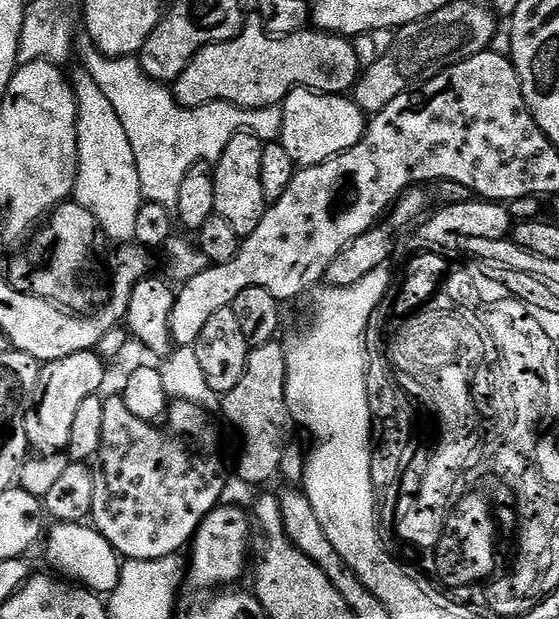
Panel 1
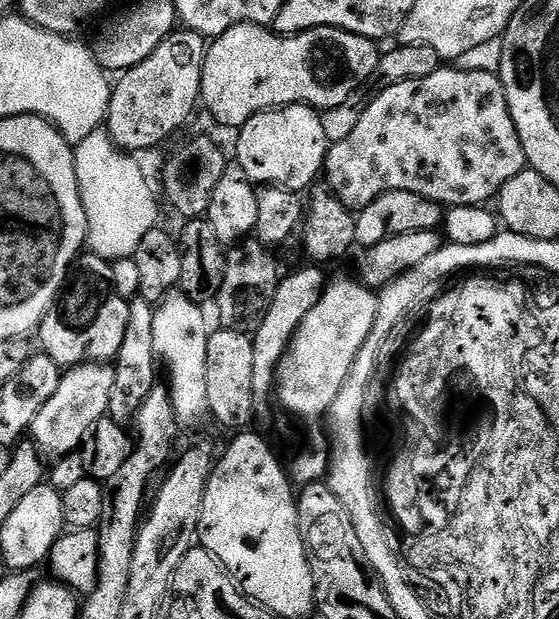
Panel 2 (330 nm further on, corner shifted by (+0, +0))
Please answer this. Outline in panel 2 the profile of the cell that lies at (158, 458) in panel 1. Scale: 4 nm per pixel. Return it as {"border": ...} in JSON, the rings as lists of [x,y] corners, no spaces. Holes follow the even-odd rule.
{"border":[[[135,299],[131,301],[128,305],[130,310],[130,322],[126,322],[126,339],[122,342],[122,350],[118,350],[114,361],[114,390],[110,390],[110,402],[108,403],[108,410],[113,420],[118,420],[121,422],[128,422],[135,417],[136,412],[142,406],[142,402],[146,402],[146,398],[150,394],[152,388],[157,387],[158,380],[156,380],[156,364],[158,368],[158,357],[156,351],[154,350],[154,306],[149,300]]]}

